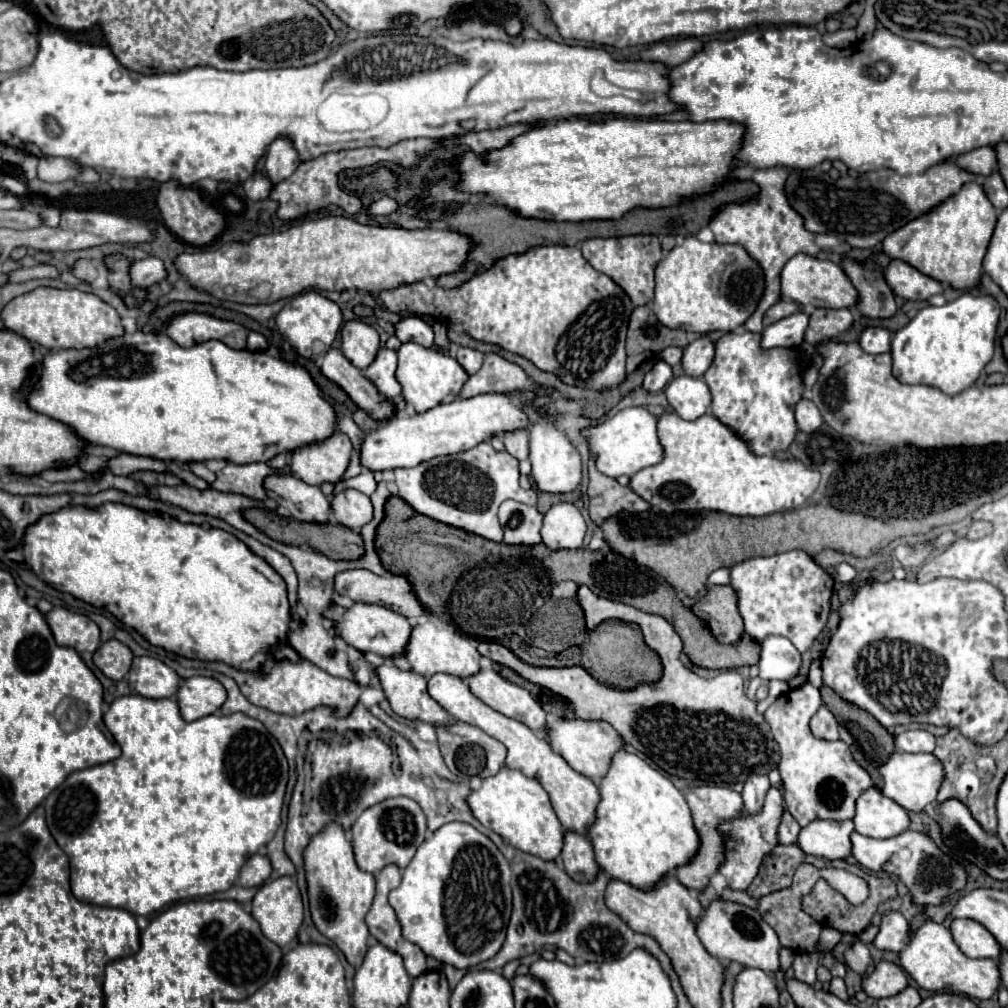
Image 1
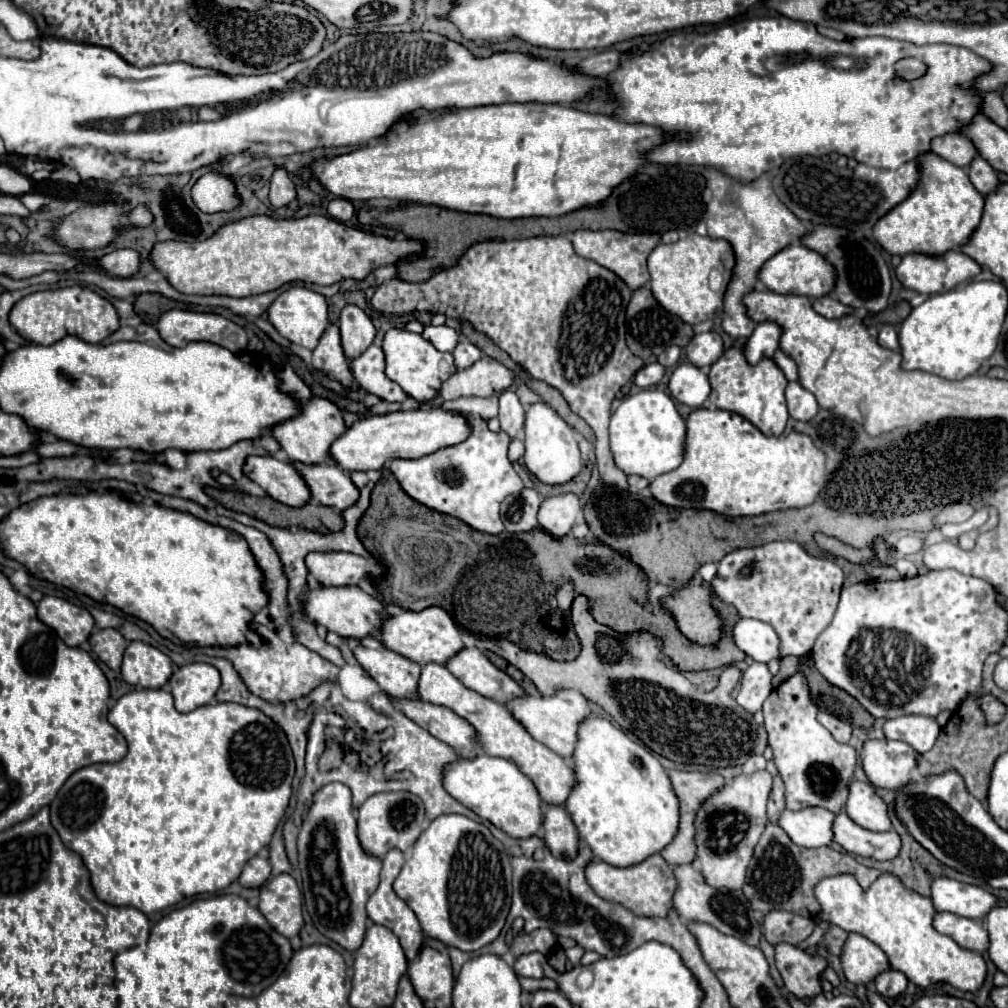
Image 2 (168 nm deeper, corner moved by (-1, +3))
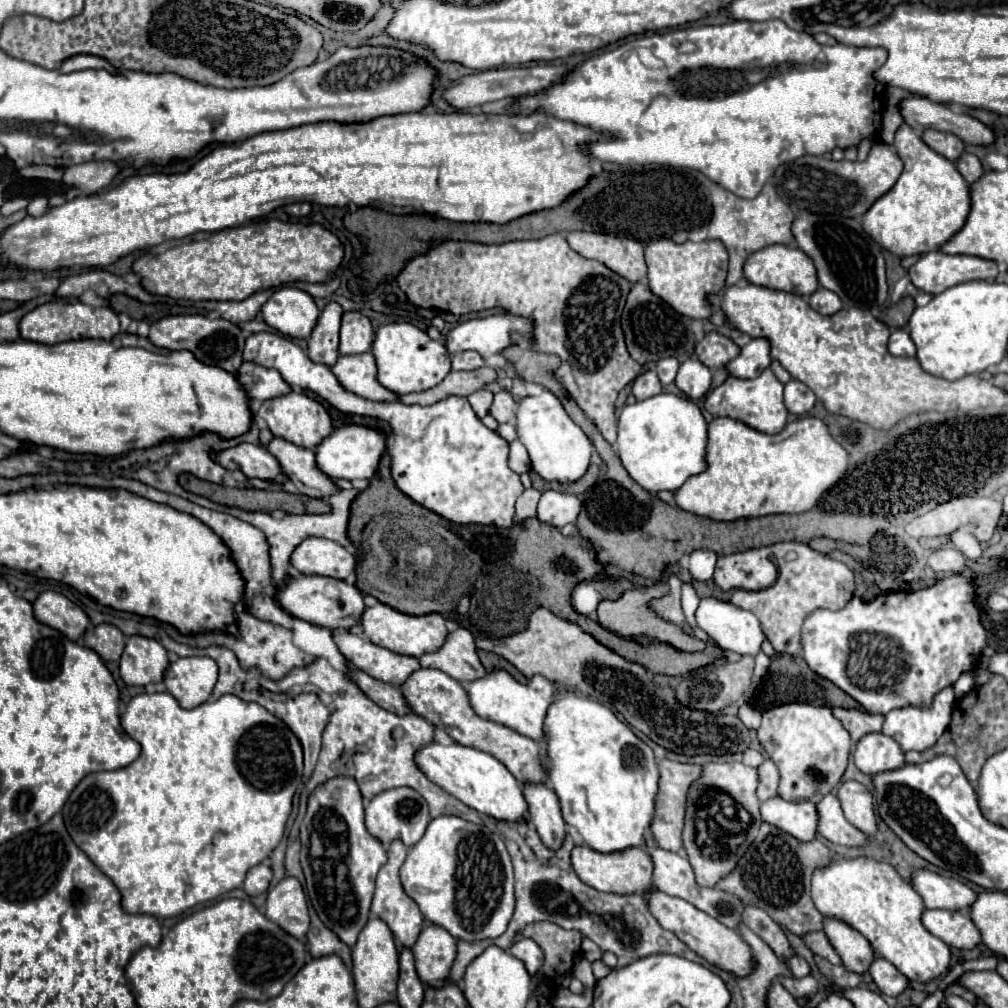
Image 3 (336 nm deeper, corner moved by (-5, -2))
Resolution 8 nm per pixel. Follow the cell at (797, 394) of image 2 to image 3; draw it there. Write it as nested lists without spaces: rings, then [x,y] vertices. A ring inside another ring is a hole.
[[[790,380],[784,386],[784,404],[786,404],[790,414],[804,416],[816,406],[816,402],[818,400],[816,400],[814,392],[806,384],[802,384],[798,380]]]

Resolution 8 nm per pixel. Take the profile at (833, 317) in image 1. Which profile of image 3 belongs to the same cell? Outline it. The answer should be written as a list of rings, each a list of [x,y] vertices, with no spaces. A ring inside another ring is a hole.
[[[818,288],[810,298],[808,298],[808,304],[818,312],[818,314],[824,314],[824,316],[832,316],[836,312],[842,310],[842,300],[826,290],[826,288]]]

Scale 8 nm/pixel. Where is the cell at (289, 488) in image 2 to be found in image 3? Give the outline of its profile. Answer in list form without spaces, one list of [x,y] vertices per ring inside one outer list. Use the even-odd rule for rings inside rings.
[[[238,444],[224,452],[212,454],[212,458],[226,470],[240,470],[246,478],[260,478],[274,484],[288,482],[286,476],[282,476],[282,468],[278,468],[278,460],[274,460],[264,446]]]

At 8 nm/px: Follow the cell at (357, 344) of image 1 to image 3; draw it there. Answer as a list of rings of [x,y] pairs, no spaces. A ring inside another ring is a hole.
[[[346,312],[340,328],[340,354],[370,352],[374,342],[374,328],[362,312]]]

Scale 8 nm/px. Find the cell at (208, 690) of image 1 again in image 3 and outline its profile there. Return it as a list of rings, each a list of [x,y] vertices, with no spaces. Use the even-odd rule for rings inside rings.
[[[206,656],[178,658],[174,664],[170,664],[164,676],[168,692],[182,708],[196,708],[198,704],[204,704],[210,698],[216,680],[218,666]]]

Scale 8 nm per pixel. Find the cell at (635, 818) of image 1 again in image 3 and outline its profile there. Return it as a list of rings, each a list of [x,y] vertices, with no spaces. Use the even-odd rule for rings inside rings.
[[[558,690],[554,704],[548,708],[544,730],[550,758],[548,784],[560,800],[566,824],[574,826],[584,838],[586,846],[594,848],[596,852],[622,852],[622,848],[646,846],[644,836],[654,822],[660,780],[658,764],[650,746],[638,740],[636,734],[624,722],[620,722],[610,708],[596,700],[584,698],[578,692],[570,694]]]

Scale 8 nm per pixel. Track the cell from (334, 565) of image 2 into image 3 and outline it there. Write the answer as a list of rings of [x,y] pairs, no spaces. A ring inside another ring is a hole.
[[[306,538],[290,558],[292,566],[304,574],[348,580],[356,574],[356,560],[338,542],[324,538]]]

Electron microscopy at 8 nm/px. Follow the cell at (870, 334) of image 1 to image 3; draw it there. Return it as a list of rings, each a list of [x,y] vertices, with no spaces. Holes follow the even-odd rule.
[[[902,328],[892,330],[890,342],[888,342],[888,350],[894,356],[916,356],[916,346],[914,346],[910,334],[906,330],[902,330]]]

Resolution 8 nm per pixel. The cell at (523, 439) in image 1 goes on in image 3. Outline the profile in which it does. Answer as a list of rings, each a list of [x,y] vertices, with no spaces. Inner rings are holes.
[[[498,392],[494,394],[494,402],[490,408],[490,414],[498,422],[514,422],[514,412],[516,412],[516,402],[510,392]]]

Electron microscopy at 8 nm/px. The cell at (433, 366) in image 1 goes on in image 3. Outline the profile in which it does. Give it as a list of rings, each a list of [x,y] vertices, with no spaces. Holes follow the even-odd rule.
[[[408,322],[382,326],[374,336],[372,354],[378,366],[378,382],[396,394],[430,390],[450,374],[450,354],[444,344],[430,340],[426,332]]]

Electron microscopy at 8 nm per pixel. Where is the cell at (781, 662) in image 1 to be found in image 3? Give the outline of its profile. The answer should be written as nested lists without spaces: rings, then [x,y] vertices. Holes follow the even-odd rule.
[[[714,598],[700,600],[700,606],[696,610],[696,622],[710,638],[714,638],[718,642],[720,648],[738,652],[742,656],[756,656],[762,648],[762,642],[766,640],[758,618],[752,612],[742,610],[742,608],[738,608],[730,602],[720,602],[720,600],[714,600]]]

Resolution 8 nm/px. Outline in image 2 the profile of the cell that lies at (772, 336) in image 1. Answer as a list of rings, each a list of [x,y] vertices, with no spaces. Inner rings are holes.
[[[758,323],[752,335],[744,343],[744,357],[750,365],[756,365],[760,359],[772,357],[778,349],[782,329],[776,323]]]

